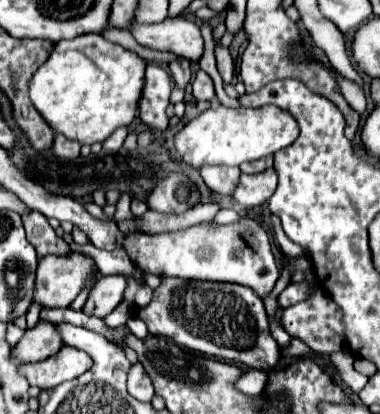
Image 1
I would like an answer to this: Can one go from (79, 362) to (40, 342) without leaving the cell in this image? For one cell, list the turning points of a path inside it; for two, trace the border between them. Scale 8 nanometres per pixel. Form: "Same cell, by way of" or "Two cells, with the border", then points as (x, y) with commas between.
Two cells, with the border (21, 365), (47, 360), (48, 358), (50, 358), (50, 356), (54, 356), (54, 354), (57, 354), (65, 345)

